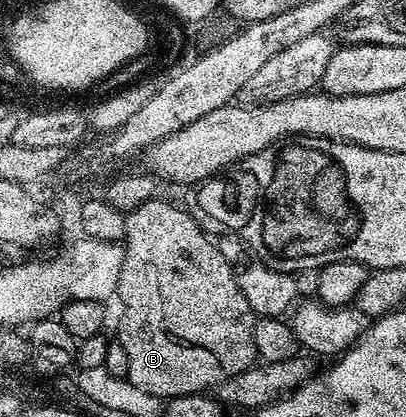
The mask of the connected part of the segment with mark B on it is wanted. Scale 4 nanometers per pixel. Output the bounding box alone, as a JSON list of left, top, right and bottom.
[116,197,258,401]

